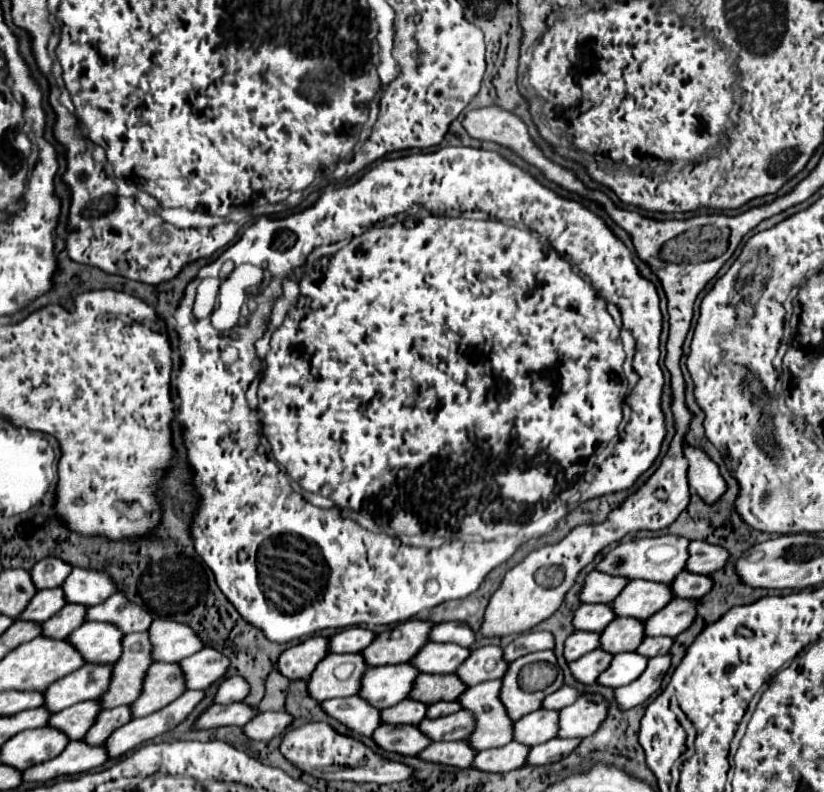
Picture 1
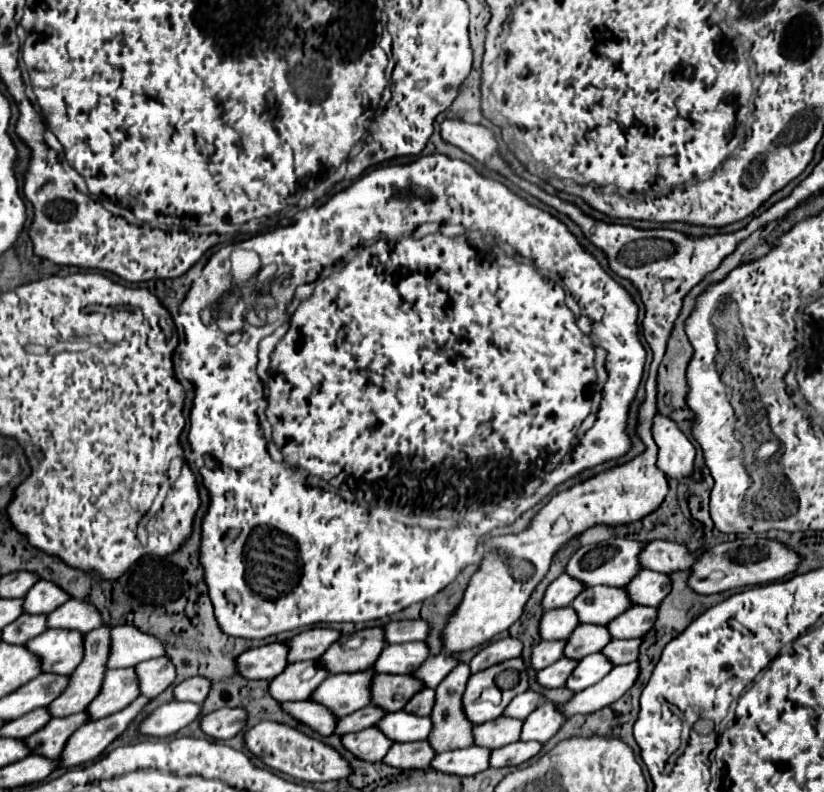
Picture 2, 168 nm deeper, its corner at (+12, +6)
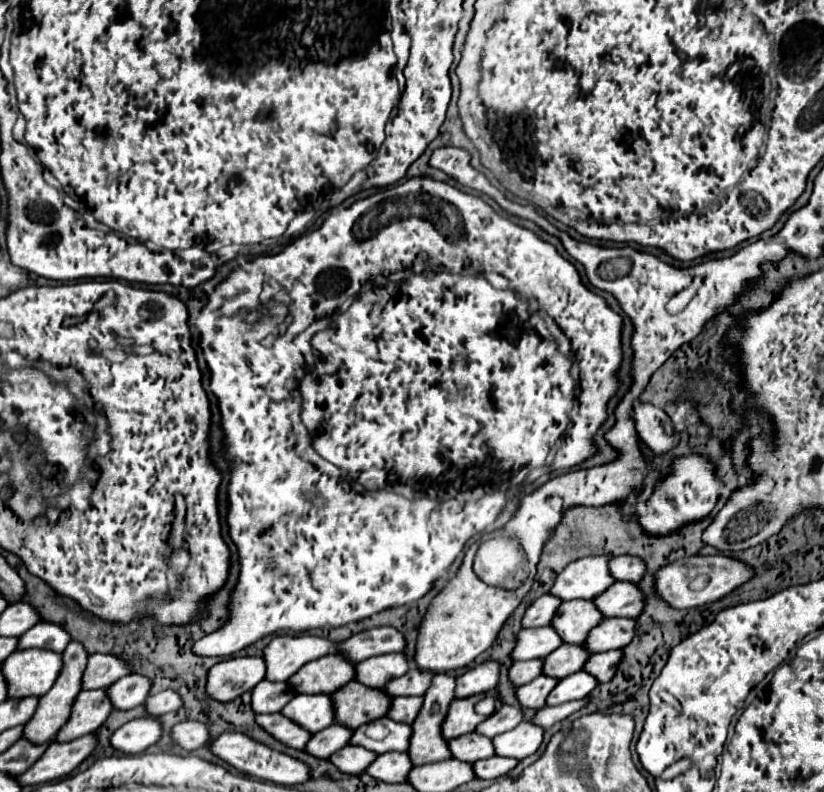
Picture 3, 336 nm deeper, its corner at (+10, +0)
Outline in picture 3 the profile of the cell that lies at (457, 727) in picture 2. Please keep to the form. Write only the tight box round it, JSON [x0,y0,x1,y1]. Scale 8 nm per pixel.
[408,674,454,766]

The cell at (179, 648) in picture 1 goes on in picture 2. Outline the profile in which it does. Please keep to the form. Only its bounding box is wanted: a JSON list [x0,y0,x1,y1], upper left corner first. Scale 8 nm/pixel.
[108,624,166,668]

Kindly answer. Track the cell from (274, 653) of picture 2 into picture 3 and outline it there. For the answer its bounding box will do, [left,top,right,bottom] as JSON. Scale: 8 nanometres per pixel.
[206,658,264,702]

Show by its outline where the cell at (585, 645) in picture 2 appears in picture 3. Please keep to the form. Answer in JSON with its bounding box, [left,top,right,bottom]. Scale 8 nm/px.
[542,644,588,680]

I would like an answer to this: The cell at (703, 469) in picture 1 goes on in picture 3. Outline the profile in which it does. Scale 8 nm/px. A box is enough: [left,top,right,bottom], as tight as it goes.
[632,402,678,454]

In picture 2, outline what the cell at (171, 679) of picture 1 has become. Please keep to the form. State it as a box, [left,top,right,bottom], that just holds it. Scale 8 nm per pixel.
[88,668,140,720]

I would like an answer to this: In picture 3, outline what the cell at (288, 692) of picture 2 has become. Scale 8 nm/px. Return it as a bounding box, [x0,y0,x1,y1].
[252,680,294,714]

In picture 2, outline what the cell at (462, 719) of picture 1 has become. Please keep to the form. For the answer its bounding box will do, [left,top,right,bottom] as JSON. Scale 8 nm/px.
[376,710,432,742]

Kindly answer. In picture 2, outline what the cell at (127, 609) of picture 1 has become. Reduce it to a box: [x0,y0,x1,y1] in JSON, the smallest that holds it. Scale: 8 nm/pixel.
[48,598,106,630]

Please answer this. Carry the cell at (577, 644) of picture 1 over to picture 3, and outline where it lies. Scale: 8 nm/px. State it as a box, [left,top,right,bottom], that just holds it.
[508,660,542,688]

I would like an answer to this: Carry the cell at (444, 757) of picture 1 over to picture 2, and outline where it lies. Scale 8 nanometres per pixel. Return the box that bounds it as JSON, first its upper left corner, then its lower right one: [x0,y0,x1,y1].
[384,740,436,770]

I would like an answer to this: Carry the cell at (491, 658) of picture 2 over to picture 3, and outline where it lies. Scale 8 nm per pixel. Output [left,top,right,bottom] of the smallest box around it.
[454,662,500,698]

